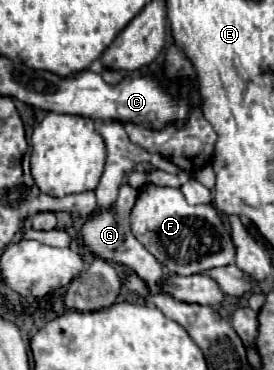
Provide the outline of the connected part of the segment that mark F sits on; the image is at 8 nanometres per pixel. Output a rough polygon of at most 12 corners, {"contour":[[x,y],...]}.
{"contour":[[146,183],[134,237],[176,275],[234,261],[212,205]]}

